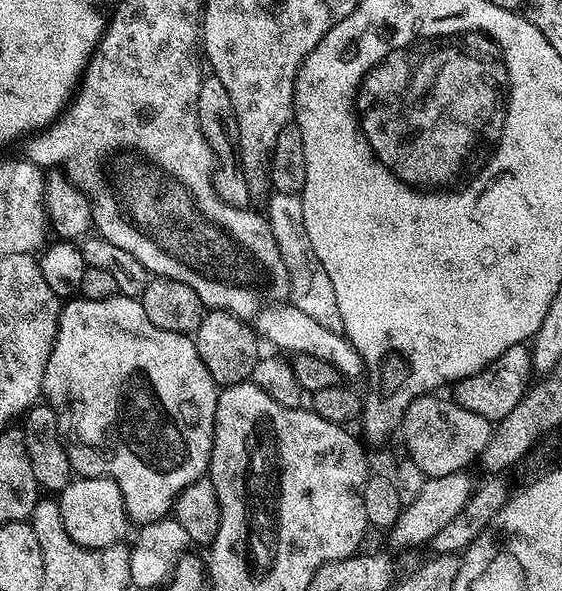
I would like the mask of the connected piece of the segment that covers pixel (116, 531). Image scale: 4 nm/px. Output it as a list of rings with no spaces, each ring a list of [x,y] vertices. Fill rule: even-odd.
[[[79,477],[72,479],[64,489],[58,490],[61,523],[69,531],[69,539],[86,549],[107,549],[120,544],[127,533],[129,518],[119,484],[108,477]]]

